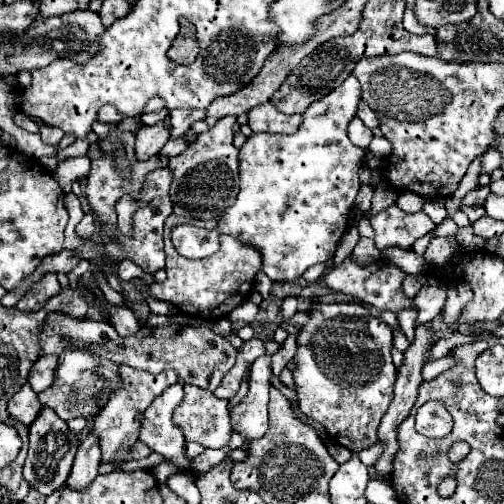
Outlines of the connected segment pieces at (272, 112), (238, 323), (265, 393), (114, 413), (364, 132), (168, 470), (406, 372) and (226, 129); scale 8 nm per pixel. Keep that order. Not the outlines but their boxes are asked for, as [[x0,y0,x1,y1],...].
[[249,102,303,134],[229,300,259,334],[231,356,271,440],[93,366,177,464],[349,116,373,150],[151,462,181,484],[375,316,453,476],[169,116,239,220]]

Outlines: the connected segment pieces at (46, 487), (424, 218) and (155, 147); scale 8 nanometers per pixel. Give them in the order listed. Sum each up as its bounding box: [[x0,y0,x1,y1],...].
[[23,408,79,496],[371,204,435,250],[135,120,171,160]]

